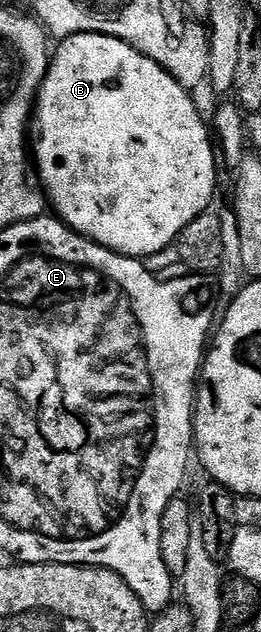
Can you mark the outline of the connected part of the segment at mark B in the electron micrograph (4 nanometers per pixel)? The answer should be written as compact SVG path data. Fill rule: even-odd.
M71 34L57 46L36 96L30 123L34 170L51 209L56 209L55 217L75 234L128 258L143 260L162 252L177 241L191 221L211 207L212 194L208 190L214 189L216 182L200 178L216 170L209 127L204 127L196 115L185 86L130 44L109 34ZM184 142L188 142L192 162L184 159Z

